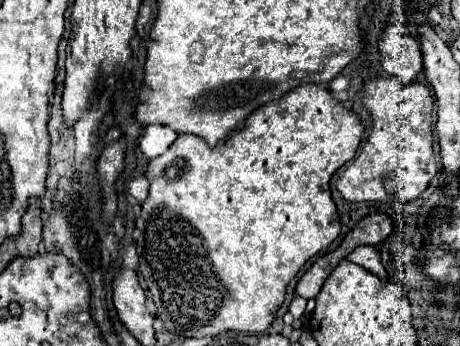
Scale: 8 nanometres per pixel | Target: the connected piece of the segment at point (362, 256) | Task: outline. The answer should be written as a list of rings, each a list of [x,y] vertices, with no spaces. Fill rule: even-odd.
[[[356,247],[346,259],[364,267],[364,269],[368,269],[370,273],[378,275],[380,279],[386,279],[386,271],[384,271],[384,267],[380,263],[380,255],[374,247]]]

